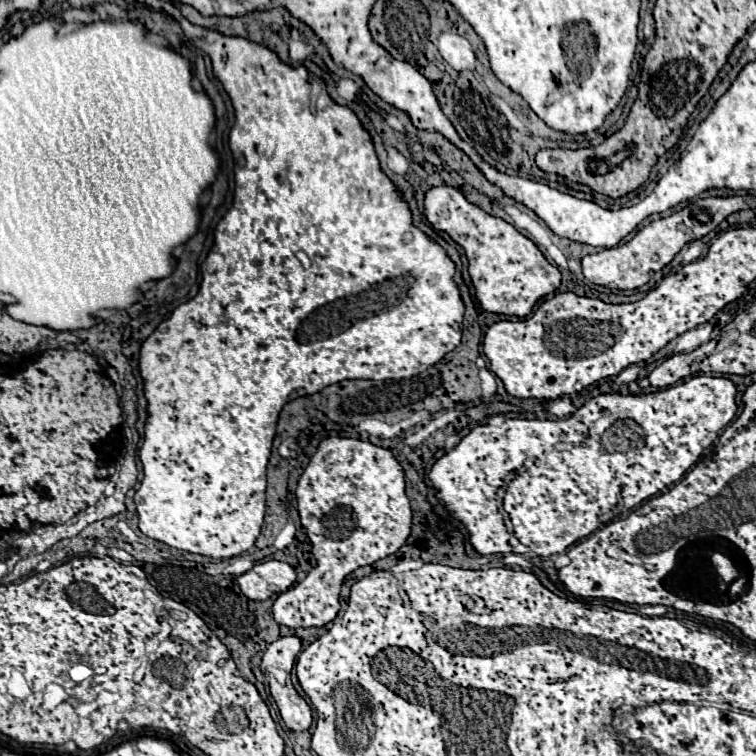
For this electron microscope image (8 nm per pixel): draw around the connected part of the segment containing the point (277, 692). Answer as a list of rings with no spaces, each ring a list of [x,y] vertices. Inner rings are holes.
[[[285,636],[285,638],[279,638],[275,640],[273,644],[269,644],[269,648],[265,650],[263,654],[263,660],[261,660],[261,672],[267,676],[269,680],[269,692],[273,696],[273,700],[277,702],[279,706],[279,714],[285,722],[285,726],[291,730],[291,732],[303,732],[303,730],[309,730],[311,726],[311,708],[309,704],[297,694],[297,690],[293,688],[291,684],[291,668],[293,668],[293,662],[297,658],[297,654],[301,652],[301,640],[297,636]]]

